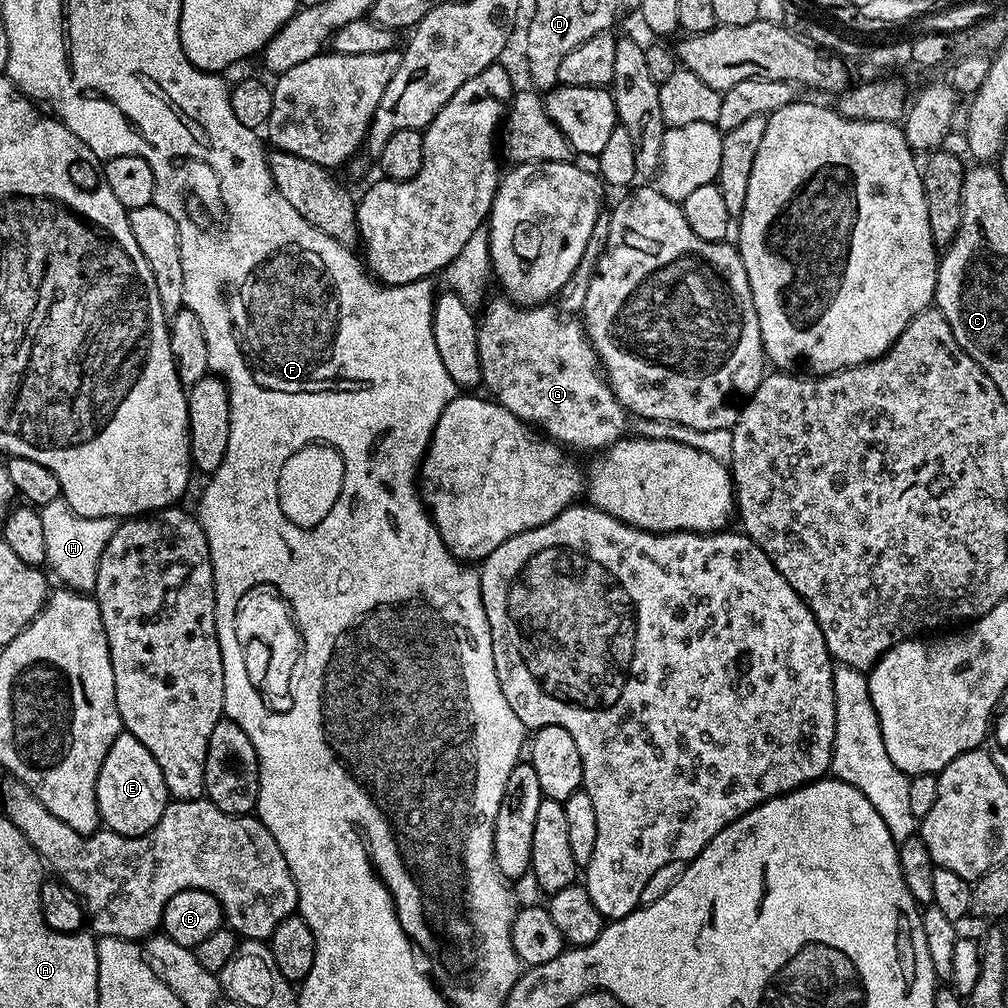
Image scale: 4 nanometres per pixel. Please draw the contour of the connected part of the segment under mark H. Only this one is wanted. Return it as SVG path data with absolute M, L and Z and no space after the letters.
M62 498L39 509L39 513L42 518L42 531L46 537L46 564L47 567L52 567L51 575L56 575L60 579L59 583L63 587L71 588L73 592L95 593L102 550L106 550L106 542L114 538L117 517L79 516Z

